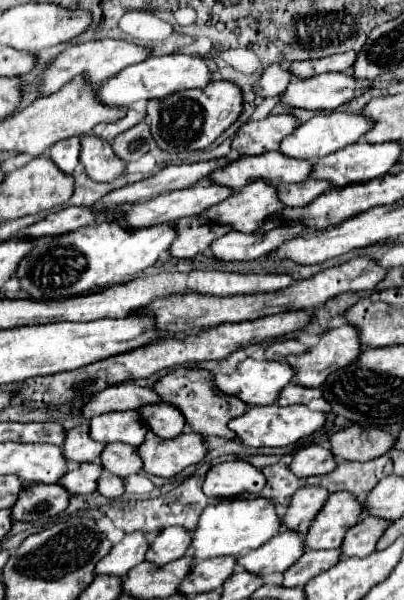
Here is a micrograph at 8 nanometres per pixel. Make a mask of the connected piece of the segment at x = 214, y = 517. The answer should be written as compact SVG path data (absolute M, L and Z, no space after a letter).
M266 497L224 499L216 507L208 505L208 509L204 509L204 515L200 515L198 527L192 535L194 557L196 561L210 559L210 557L224 557L224 555L240 557L270 541L274 535L278 535L280 527L282 521L280 515L276 513L276 503L272 499Z

